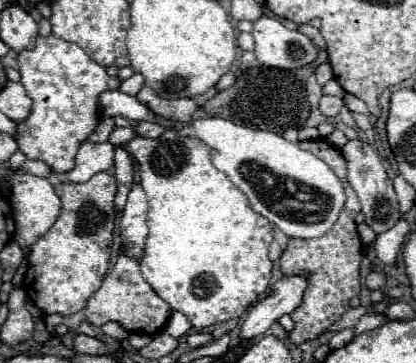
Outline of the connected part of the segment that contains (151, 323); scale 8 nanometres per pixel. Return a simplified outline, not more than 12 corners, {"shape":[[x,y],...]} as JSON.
{"shape":[[119,255],[85,315],[151,335],[171,307]]}

